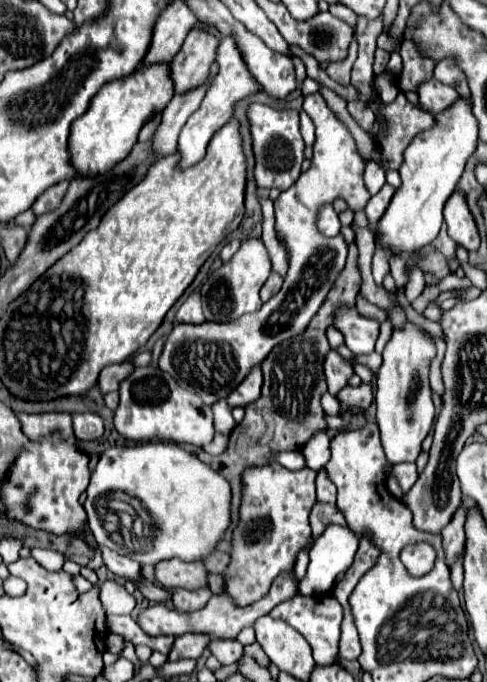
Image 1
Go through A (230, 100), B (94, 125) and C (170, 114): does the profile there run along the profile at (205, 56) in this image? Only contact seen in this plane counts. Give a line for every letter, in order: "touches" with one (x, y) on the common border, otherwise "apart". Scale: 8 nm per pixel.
A: touches (216, 51)
B: touches (171, 79)
C: touches (191, 89)

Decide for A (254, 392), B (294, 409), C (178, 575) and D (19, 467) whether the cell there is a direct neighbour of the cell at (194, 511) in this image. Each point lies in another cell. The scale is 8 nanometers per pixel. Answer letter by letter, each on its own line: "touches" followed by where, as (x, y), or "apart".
A: apart
B: touches (220, 475)
C: touches (179, 558)
D: touches (118, 552)

